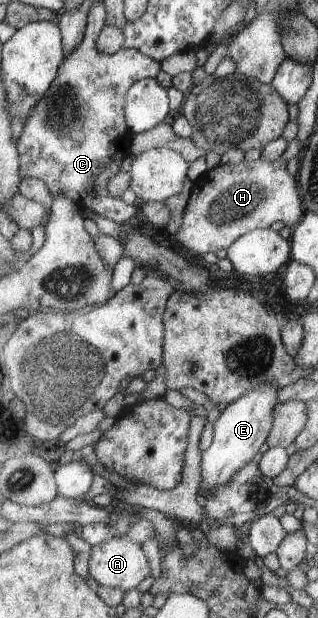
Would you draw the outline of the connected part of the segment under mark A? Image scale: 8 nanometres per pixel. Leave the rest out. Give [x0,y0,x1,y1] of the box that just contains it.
[89,536,151,589]

